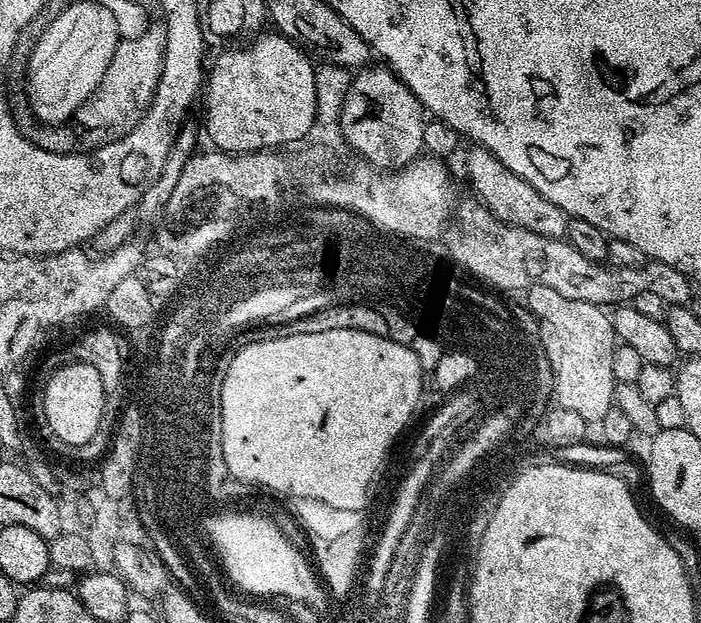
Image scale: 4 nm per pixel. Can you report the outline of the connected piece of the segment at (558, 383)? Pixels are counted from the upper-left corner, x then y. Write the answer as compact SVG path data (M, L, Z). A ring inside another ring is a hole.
M550 286L529 288L526 296L526 307L539 320L544 354L552 371L555 403L575 410L589 422L600 421L606 410L614 407L617 385L610 370L610 358L614 358L618 343L611 315L599 304L565 298L558 290L550 290Z

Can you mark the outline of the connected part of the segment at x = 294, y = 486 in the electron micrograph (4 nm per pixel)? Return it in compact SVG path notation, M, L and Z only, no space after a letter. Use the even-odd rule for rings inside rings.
M325 330L323 334L287 334L273 335L271 340L245 344L236 349L234 358L229 362L226 370L225 392L222 397L224 419L224 461L232 467L232 480L243 482L245 485L257 484L260 488L269 488L277 492L281 498L288 498L290 493L298 495L308 494L320 498L326 506L334 506L338 511L364 508L364 499L368 496L368 487L376 476L376 471L384 464L392 443L404 432L404 427L412 420L416 407L420 404L420 391L424 388L426 373L421 368L414 350L402 346L398 342L388 339L387 336L366 334L362 330Z

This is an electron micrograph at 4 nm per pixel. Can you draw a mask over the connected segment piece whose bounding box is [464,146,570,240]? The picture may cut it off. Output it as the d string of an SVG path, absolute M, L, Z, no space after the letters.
M472 146L469 149L464 164L468 167L468 180L476 191L475 199L479 203L507 224L525 228L534 234L548 236L551 240L567 237L570 218L563 210L554 206L554 202L542 198L542 194L538 194L538 190L534 190L534 186L530 186L528 180L518 178L518 174L506 170L506 166L502 166L502 162L498 162L498 158L490 154L490 150L479 146Z

